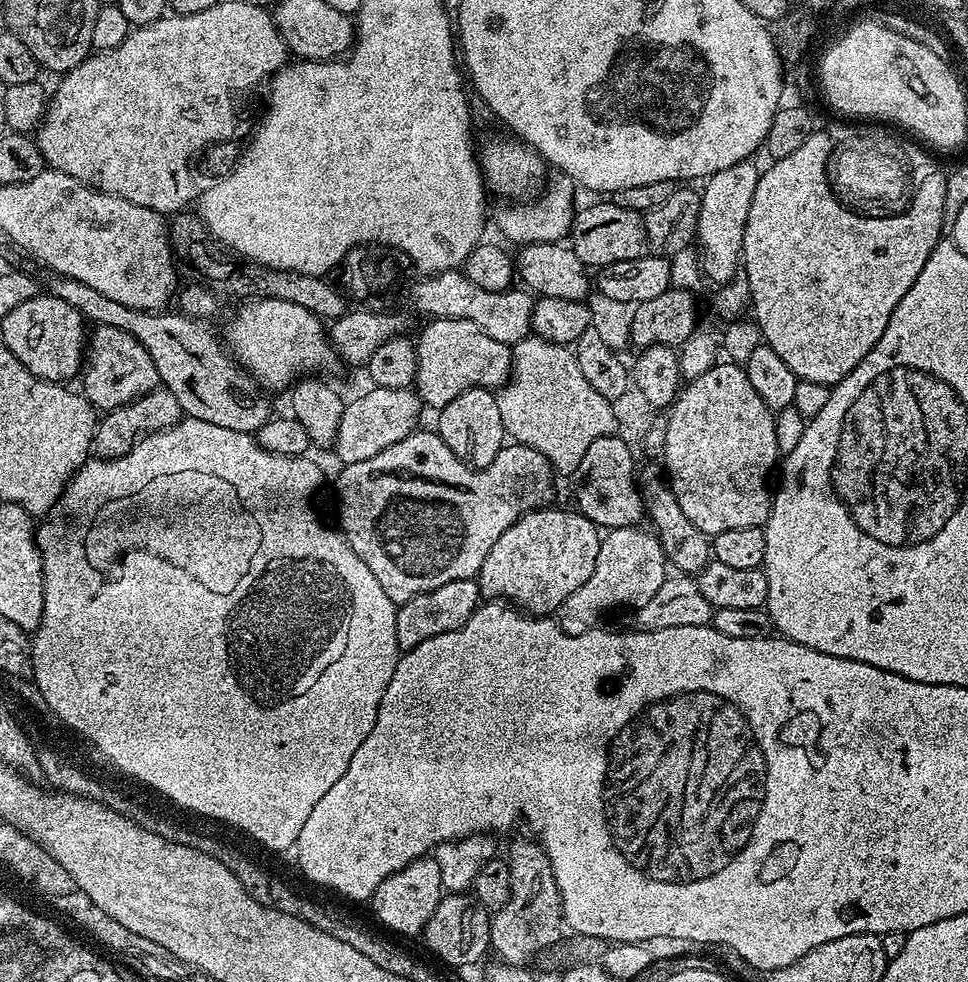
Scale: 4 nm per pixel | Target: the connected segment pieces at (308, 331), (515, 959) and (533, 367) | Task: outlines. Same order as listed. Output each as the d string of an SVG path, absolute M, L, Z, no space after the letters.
M248 298L241 304L244 305L233 314L222 336L228 351L269 393L291 389L305 374L323 373L320 372L323 368L337 363L338 357L326 331L325 321L306 310L306 306L263 298Z
M528 840L514 841L506 855L510 870L510 898L502 911L491 913L492 925L488 935L491 951L497 952L503 963L517 966L527 965L527 960L534 959L539 952L558 943L566 933L564 907L554 882L550 858L539 842Z
M529 334L519 340L512 348L512 374L508 377L507 384L496 392L498 414L502 414L502 426L505 433L515 443L525 444L538 454L548 459L557 473L572 472L579 469L582 454L598 438L613 435L617 431L613 401L602 398L578 367L578 358L571 347L555 344L544 340L538 335Z

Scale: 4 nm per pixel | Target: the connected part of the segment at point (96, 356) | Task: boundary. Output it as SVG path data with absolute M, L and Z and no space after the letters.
M101 324L91 329L86 344L86 359L82 365L83 380L82 394L97 410L121 408L161 387L158 366L154 366L154 358L150 358L146 346L142 346L142 342L138 342L138 338L126 330L118 330L118 326Z

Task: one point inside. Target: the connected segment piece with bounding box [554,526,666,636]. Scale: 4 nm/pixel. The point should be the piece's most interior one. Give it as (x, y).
(630, 566)

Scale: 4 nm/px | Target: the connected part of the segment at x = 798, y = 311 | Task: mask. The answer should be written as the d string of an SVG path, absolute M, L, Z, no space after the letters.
M813 130L810 138L806 138L806 142L802 142L802 146L798 146L798 150L794 150L794 154L786 154L786 158L781 160L772 160L769 163L769 168L765 167L761 171L758 186L754 186L750 214L746 218L746 234L744 235L742 253L742 274L749 282L752 295L750 308L752 312L756 311L754 319L760 326L763 343L771 346L774 354L778 354L778 358L782 358L782 362L786 362L786 366L790 366L790 370L797 380L809 380L829 386L846 378L846 374L850 374L850 370L854 370L854 366L858 366L858 362L862 362L866 358L866 354L870 354L870 350L878 342L878 338L882 338L882 330L886 330L890 314L894 314L898 302L902 302L902 294L906 294L906 290L910 290L910 286L914 286L914 282L918 282L918 274L922 274L922 266L926 266L926 258L930 258L936 245L941 243L940 231L945 231L946 228L944 203L946 202L946 182L948 181L947 175L928 176L928 180L924 180L924 188L920 188L920 197L916 200L916 208L912 208L912 212L908 212L908 216L902 217L899 222L896 220L891 220L891 222L856 220L856 216L848 216L848 211L842 210L842 206L834 198L832 188L828 185L828 159L832 153L833 143L833 137L828 137L820 130Z

